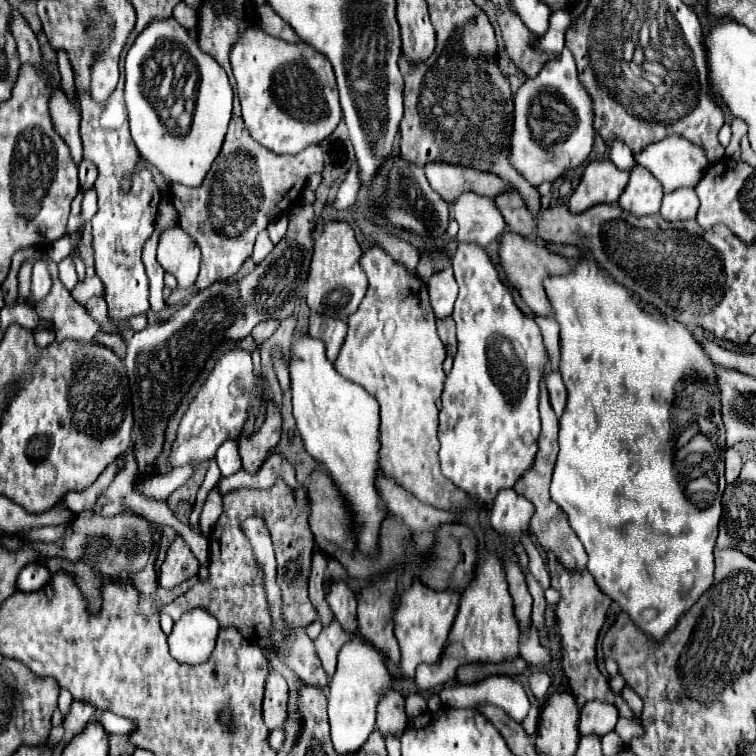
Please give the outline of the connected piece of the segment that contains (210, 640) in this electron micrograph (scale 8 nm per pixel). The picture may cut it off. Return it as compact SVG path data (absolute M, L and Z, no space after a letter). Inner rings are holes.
M194 608L178 622L168 636L168 646L171 656L182 664L202 664L210 658L214 650L214 642L218 636L220 624L206 610Z

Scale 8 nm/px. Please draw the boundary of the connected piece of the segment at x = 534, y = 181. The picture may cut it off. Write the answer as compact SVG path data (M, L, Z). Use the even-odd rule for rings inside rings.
M564 48L558 60L548 62L536 78L528 78L514 94L510 162L532 186L540 186L580 166L588 158L592 144L592 100L578 80L574 56Z

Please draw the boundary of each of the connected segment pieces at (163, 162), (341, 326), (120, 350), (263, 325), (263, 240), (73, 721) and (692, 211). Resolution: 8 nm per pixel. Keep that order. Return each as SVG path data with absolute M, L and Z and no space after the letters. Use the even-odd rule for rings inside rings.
M174 18L168 20L154 20L144 32L136 38L132 48L128 50L126 56L126 106L128 106L128 116L130 116L130 132L132 140L138 146L140 154L152 162L152 166L158 168L158 172L164 176L166 188L172 184L184 184L190 188L200 186L200 182L206 178L212 162L218 158L224 134L228 130L228 122L232 116L232 86L228 82L226 72L222 66L204 54L196 42L190 40L188 30L184 30ZM162 42L172 42L176 48L186 50L190 58L196 62L198 68L198 90L196 90L196 108L192 116L192 126L190 132L182 134L170 134L166 128L162 128L162 122L158 114L154 112L152 104L146 102L144 92L142 92L142 66L150 64L154 60L154 54L162 48Z
M324 314L310 316L310 334L312 338L320 338L326 344L326 356L330 362L338 358L338 352L344 344L348 324L338 318L328 318Z
M100 332L100 334L94 336L94 342L100 344L100 346L110 348L120 360L124 360L124 356L126 356L126 340L124 340L120 334L106 334L106 332Z
M260 322L260 324L252 330L252 338L254 338L256 346L262 346L262 342L268 340L268 338L276 332L278 324L280 324L280 322Z
M268 230L260 232L258 238L256 238L256 244L254 244L254 254L252 254L254 264L260 264L260 262L272 252L272 248L274 248L274 244L272 244L272 240L268 238Z
M74 700L72 710L70 710L70 714L66 716L66 722L64 722L66 730L70 734L80 734L84 730L84 726L94 718L94 712L96 712L96 708L90 702Z
M674 190L670 194L664 194L662 210L660 214L674 222L674 220L690 220L696 218L698 212L698 198L690 190Z

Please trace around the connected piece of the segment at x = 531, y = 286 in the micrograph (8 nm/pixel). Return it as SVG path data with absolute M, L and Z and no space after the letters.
M504 232L500 236L500 252L498 252L498 256L500 256L500 264L502 264L504 272L506 272L506 280L510 282L510 286L514 286L520 292L522 300L526 302L526 306L534 314L550 316L552 314L552 306L550 306L550 302L546 298L546 292L542 288L542 278L550 276L550 272L556 274L556 268L558 268L558 274L568 272L570 268L568 268L566 258L556 256L556 254L548 252L544 246L540 246L540 244L520 236L520 234L514 234L514 232Z

